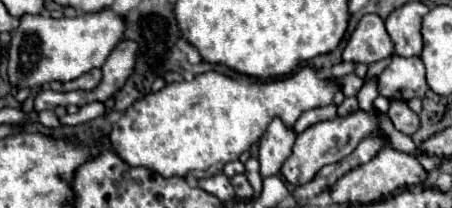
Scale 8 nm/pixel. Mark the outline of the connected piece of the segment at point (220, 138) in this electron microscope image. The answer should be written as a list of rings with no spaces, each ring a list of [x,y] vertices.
[[[304,66],[296,74],[288,78],[278,80],[258,80],[258,82],[246,82],[246,80],[234,80],[230,76],[224,76],[220,72],[206,72],[196,76],[192,82],[174,82],[164,86],[160,92],[148,94],[142,100],[134,102],[118,122],[112,124],[110,140],[118,156],[128,162],[130,166],[146,166],[164,178],[170,176],[194,176],[194,178],[210,178],[226,166],[226,162],[234,162],[240,158],[242,152],[250,150],[254,142],[258,142],[270,124],[274,116],[282,118],[282,122],[292,128],[296,118],[300,118],[302,112],[328,106],[332,104],[334,94],[340,90],[340,86],[332,78],[320,78],[318,70],[312,66]]]

